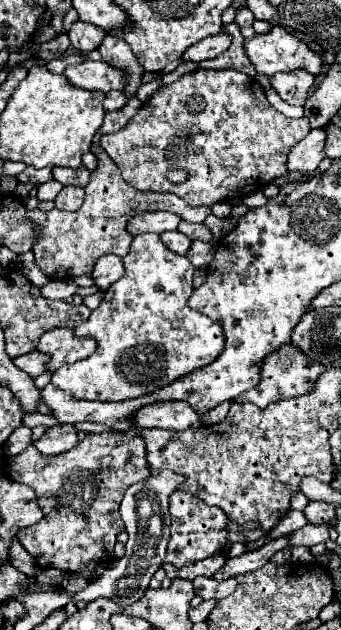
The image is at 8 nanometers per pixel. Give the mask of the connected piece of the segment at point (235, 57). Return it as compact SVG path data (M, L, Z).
M223 27L223 31L227 31L233 39L231 47L221 53L219 57L215 59L209 59L205 63L199 63L203 69L235 69L235 71L241 71L241 73L247 73L249 77L255 77L257 71L253 67L253 63L249 63L249 59L245 57L245 51L243 51L243 35L239 31L239 27Z

